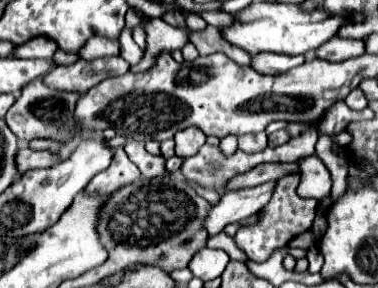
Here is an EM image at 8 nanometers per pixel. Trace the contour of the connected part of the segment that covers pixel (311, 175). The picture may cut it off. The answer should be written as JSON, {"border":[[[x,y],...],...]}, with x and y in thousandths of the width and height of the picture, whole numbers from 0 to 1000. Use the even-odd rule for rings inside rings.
{"border":[[[817,542],[786,556],[791,597],[796,597],[796,639],[786,653],[786,674],[802,674],[802,688],[839,688],[860,694],[876,667],[876,604],[854,556],[844,542]]]}

